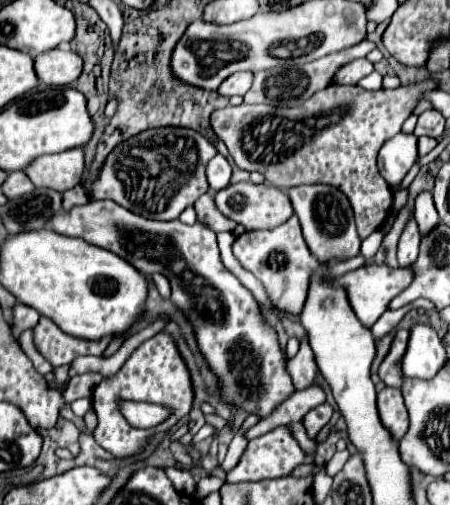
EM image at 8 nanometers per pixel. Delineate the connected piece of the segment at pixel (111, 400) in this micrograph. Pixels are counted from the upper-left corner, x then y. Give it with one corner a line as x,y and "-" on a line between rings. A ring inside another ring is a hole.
160,332
154,338
142,342
130,358
124,362
124,366
110,378
104,378
92,392
92,408
98,416
98,426
94,430
94,440
100,442
102,448
112,452
116,458
128,458
134,454
140,454
154,432
166,432
174,424
178,424
180,418
190,414
194,404
194,388
192,388
192,378
190,370
180,356
174,340
170,334
-
122,400
134,400
134,402
154,402
154,404
168,404
174,408
174,414
170,420
162,422
158,428
150,430
138,430
126,422
126,418
120,412
120,402

